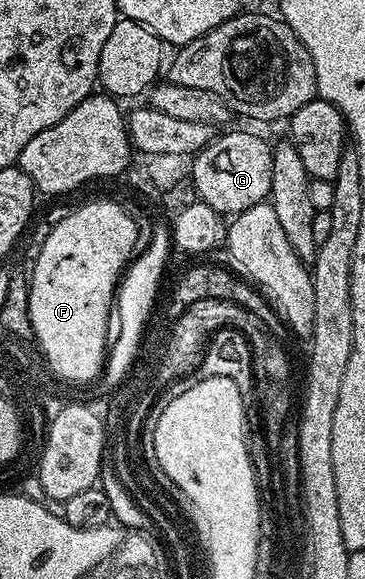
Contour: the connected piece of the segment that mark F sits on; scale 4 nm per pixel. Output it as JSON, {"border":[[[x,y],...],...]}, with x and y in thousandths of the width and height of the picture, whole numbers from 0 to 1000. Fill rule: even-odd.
{"border":[[[260,345],[260,349],[241,349],[233,356],[211,354],[197,371],[181,375],[167,385],[145,389],[134,404],[121,413],[112,435],[104,437],[104,446],[85,454],[88,473],[82,472],[79,492],[79,553],[88,556],[90,573],[96,577],[96,589],[110,589],[107,610],[129,615],[142,627],[148,637],[159,642],[189,646],[192,656],[208,658],[247,658],[277,651],[277,642],[266,637],[271,632],[271,599],[277,599],[277,585],[288,580],[279,570],[279,532],[299,520],[296,506],[301,504],[301,484],[307,480],[321,484],[318,465],[323,454],[340,453],[340,439],[345,427],[362,421],[362,397],[378,389],[375,378],[345,363],[329,370],[318,364],[318,349],[307,356],[290,356],[279,345]]]}

